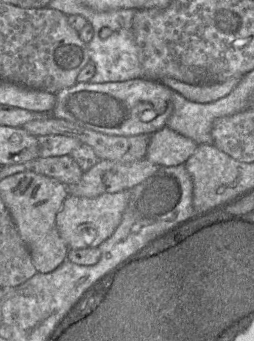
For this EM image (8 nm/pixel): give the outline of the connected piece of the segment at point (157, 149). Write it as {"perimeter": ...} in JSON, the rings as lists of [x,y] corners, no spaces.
{"perimeter":[[[168,127],[151,135],[146,159],[158,166],[185,164],[197,150],[198,144]]]}

